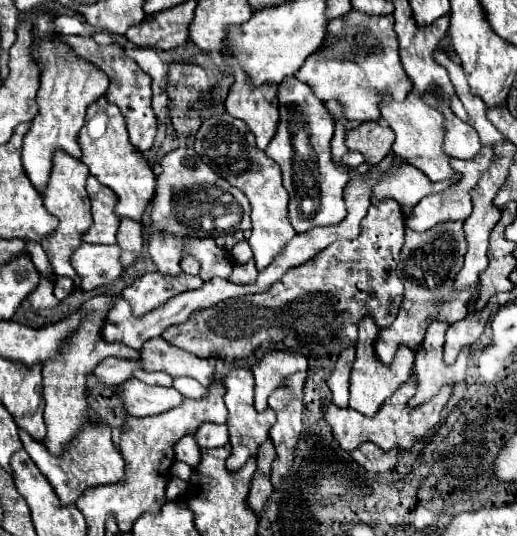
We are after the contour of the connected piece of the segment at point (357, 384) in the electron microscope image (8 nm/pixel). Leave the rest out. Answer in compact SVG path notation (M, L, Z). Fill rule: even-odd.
M363 320L359 324L359 340L357 340L357 356L353 362L353 370L351 370L351 396L349 396L349 408L365 414L365 416L373 416L379 406L385 402L385 398L389 398L401 384L405 384L411 376L411 366L415 360L413 352L399 352L393 360L391 366L383 366L373 352L373 342L375 342L375 334L379 332L379 328L375 326L373 320ZM409 354L409 356L405 356Z

